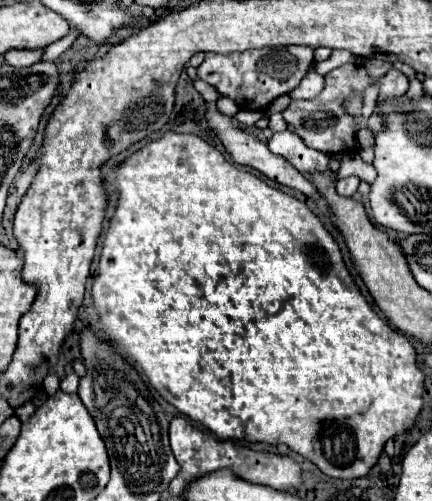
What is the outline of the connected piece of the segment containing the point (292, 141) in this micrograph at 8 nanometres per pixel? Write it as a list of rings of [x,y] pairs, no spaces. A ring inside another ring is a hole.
[[[290,130],[286,132],[278,132],[268,140],[268,148],[278,154],[284,156],[298,172],[302,172],[304,176],[310,176],[314,172],[328,172],[328,154],[308,148],[304,144],[304,140],[300,140],[300,136],[294,136]]]

